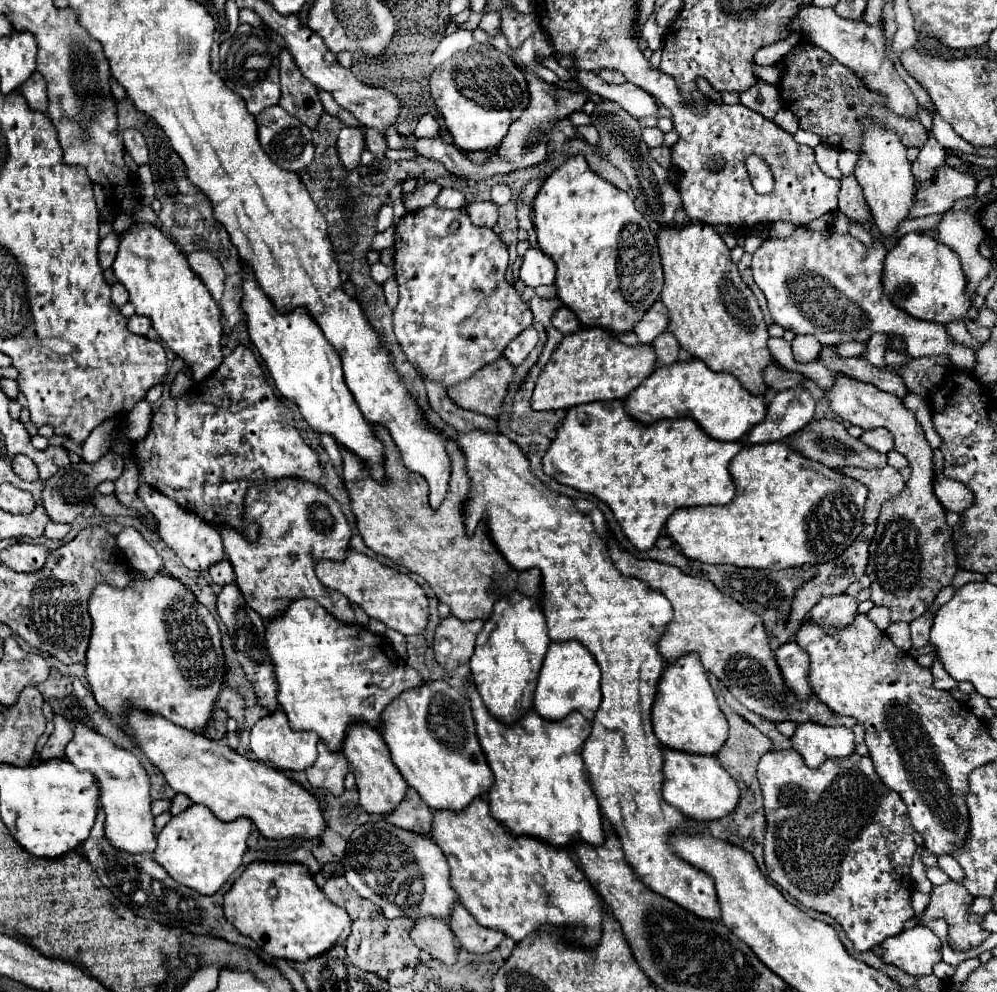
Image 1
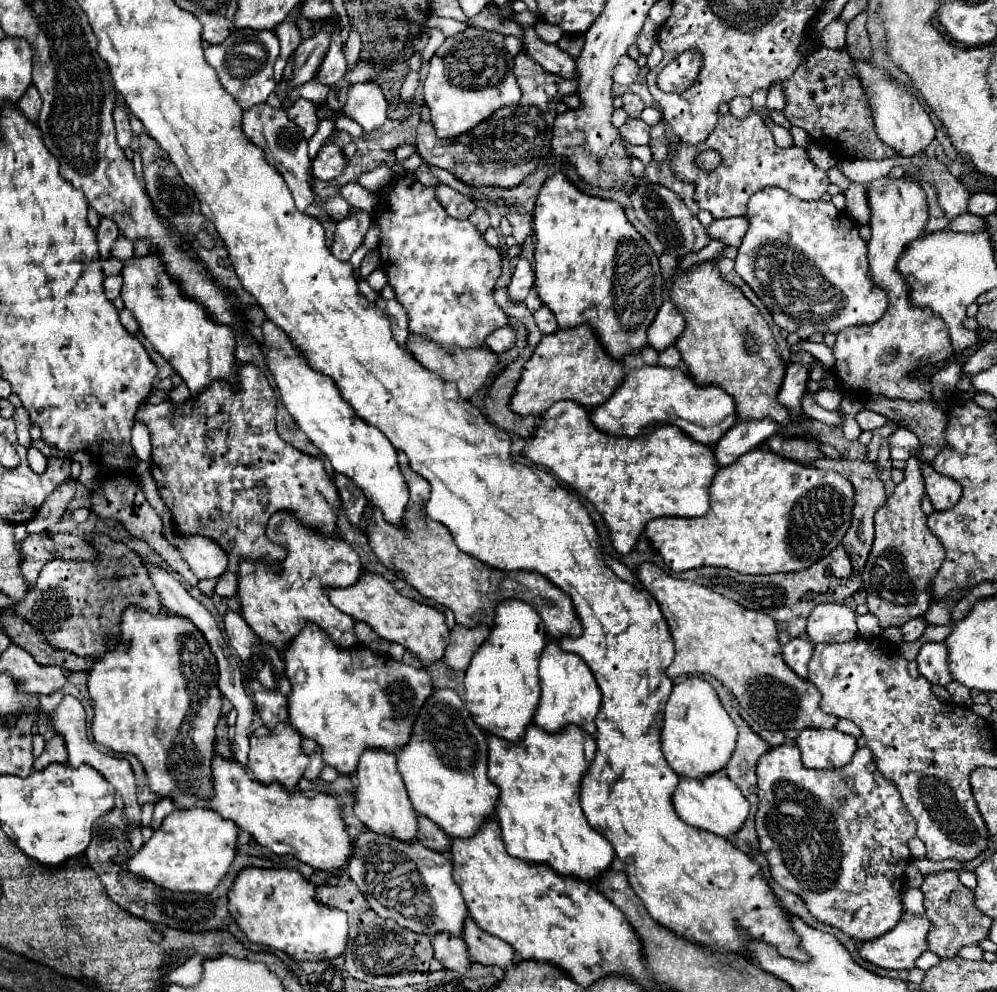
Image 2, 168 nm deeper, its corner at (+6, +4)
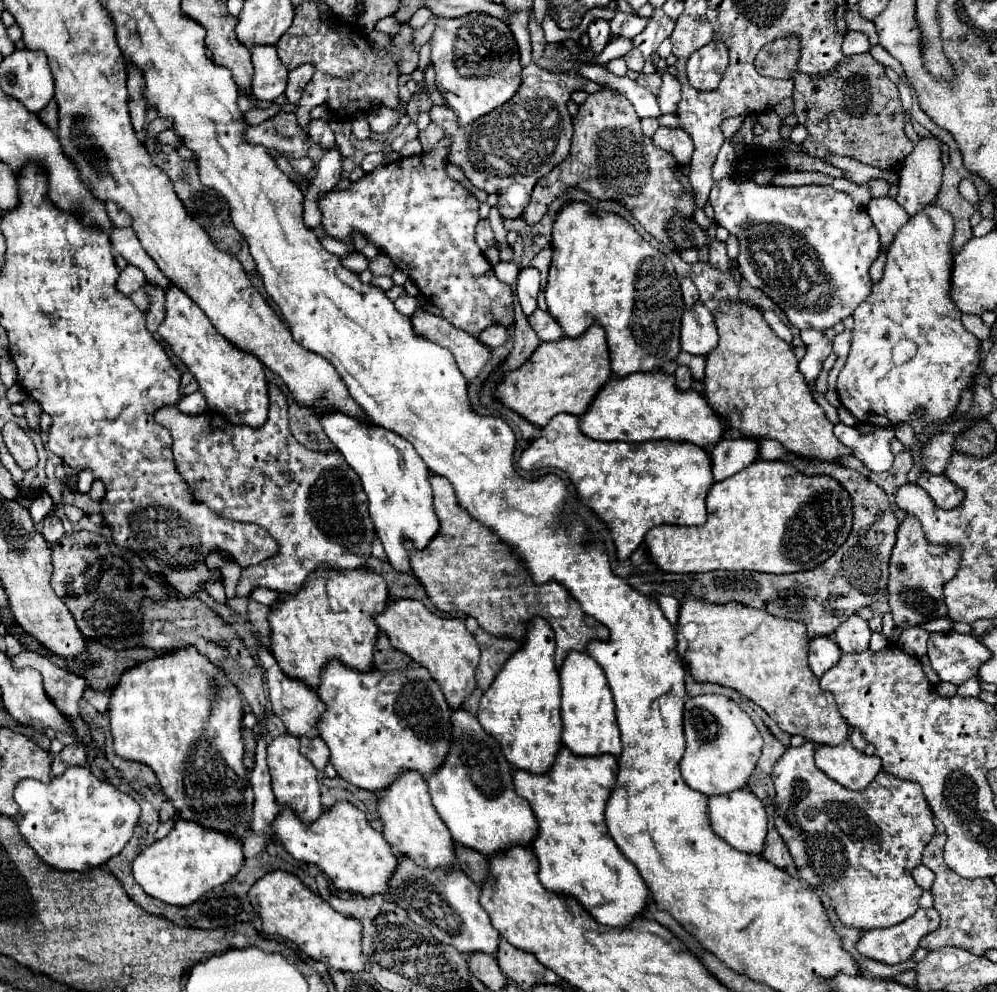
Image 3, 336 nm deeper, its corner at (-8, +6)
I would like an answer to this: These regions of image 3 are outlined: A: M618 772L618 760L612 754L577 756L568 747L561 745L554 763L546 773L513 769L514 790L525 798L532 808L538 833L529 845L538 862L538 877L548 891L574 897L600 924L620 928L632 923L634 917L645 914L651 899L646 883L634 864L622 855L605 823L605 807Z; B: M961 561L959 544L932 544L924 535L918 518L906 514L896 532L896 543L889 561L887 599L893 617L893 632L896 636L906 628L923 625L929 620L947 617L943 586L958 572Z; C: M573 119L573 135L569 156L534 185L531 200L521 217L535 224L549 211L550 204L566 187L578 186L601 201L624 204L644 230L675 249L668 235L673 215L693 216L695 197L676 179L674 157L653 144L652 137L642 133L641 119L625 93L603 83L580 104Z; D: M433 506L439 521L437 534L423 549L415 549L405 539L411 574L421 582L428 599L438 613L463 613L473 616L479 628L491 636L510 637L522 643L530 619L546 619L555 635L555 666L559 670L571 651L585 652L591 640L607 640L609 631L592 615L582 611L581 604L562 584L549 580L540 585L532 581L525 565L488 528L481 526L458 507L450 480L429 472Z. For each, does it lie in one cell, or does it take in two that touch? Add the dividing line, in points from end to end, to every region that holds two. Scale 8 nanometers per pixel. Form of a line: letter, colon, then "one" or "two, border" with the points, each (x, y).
A: one
B: one
C: one
D: one

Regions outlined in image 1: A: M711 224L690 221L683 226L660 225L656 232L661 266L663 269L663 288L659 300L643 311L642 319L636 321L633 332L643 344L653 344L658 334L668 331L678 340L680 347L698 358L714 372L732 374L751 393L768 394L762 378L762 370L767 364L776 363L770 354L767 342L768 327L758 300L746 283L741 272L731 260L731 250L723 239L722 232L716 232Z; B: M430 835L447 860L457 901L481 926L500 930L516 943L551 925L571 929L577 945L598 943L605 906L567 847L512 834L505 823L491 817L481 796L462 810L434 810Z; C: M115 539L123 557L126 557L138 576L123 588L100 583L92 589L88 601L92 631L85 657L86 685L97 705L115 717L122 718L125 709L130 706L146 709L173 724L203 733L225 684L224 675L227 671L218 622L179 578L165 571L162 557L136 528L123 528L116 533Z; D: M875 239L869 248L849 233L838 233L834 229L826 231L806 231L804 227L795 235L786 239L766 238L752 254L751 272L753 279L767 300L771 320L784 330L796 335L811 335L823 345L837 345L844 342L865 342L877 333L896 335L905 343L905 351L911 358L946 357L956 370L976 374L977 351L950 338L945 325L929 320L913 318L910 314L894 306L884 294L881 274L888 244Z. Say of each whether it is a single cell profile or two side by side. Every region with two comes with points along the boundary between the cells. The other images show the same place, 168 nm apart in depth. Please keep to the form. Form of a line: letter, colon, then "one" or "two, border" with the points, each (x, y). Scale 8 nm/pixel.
A: two, border (659, 298), (666, 308), (668, 328)
B: one
C: two, border (165, 572), (157, 572), (151, 576), (138, 575)
D: one

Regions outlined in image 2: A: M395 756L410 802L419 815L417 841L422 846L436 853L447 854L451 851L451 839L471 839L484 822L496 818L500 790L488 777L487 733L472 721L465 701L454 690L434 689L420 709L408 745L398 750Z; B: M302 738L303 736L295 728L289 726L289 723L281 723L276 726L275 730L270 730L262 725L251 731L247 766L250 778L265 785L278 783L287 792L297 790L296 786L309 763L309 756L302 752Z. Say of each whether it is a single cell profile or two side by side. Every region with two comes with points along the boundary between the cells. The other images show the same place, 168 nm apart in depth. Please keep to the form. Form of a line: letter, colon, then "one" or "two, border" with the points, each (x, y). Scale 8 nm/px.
A: two, border (419, 815), (421, 814), (429, 818), (451, 838)
B: one

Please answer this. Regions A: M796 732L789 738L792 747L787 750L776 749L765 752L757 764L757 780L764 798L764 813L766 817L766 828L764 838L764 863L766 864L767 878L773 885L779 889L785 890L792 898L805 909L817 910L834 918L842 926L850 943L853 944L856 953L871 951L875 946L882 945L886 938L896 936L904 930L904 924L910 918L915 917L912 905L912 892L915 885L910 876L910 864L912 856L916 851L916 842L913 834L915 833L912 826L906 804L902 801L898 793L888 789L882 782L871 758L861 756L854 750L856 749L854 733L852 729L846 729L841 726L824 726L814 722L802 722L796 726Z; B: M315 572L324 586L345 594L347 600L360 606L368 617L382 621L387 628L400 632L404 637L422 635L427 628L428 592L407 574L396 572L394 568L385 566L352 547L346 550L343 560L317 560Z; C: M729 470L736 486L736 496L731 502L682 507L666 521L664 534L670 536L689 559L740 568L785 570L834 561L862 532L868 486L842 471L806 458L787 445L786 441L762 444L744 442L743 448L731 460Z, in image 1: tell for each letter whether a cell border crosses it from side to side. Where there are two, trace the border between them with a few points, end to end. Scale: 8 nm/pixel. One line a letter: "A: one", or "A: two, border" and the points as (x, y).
A: two, border (791, 749), (812, 768), (816, 767), (827, 757), (843, 757), (854, 752)
B: one
C: one

